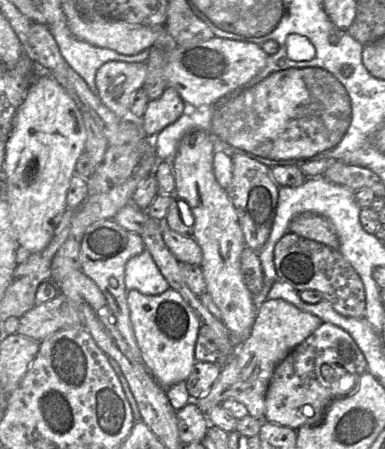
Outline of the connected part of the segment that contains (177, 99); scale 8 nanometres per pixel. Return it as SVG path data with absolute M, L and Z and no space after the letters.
M168 86L159 98L148 102L141 119L143 132L148 137L154 138L185 111L184 100L173 87Z

